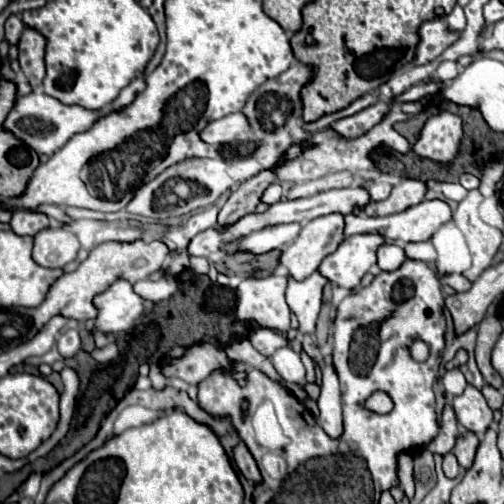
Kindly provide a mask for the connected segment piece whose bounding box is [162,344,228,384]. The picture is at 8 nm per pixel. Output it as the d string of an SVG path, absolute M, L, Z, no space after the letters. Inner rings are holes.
M194 344L180 360L164 368L162 374L168 378L180 378L188 384L198 384L216 368L224 368L228 358L222 348L212 344Z

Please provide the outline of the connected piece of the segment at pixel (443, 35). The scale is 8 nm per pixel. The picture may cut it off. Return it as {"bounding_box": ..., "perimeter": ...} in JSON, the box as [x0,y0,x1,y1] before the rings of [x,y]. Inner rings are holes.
{"bounding_box":[416,20,458,64],"perimeter":[[[430,20],[420,26],[420,44],[416,52],[416,64],[428,64],[438,58],[454,40],[458,32],[450,32],[442,20]]]}

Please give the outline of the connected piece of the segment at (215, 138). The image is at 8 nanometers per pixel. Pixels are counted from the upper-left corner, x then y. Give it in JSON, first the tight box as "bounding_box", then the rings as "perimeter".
{"bounding_box":[202,112,250,146],"perimeter":[[[234,112],[230,116],[224,116],[222,120],[210,122],[202,130],[202,140],[218,146],[232,146],[234,142],[234,146],[237,146],[247,132],[250,132],[248,118],[242,112]]]}

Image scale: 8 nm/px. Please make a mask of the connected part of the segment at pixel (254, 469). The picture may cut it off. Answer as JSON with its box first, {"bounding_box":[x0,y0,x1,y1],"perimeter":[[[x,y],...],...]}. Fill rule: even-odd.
{"bounding_box":[234,442,260,484],"perimeter":[[[238,442],[238,444],[234,446],[234,462],[236,462],[238,470],[244,474],[246,480],[258,484],[258,480],[260,480],[258,466],[256,466],[256,462],[254,462],[254,458],[252,458],[252,454],[248,452],[248,448],[246,448],[244,442]]]}

